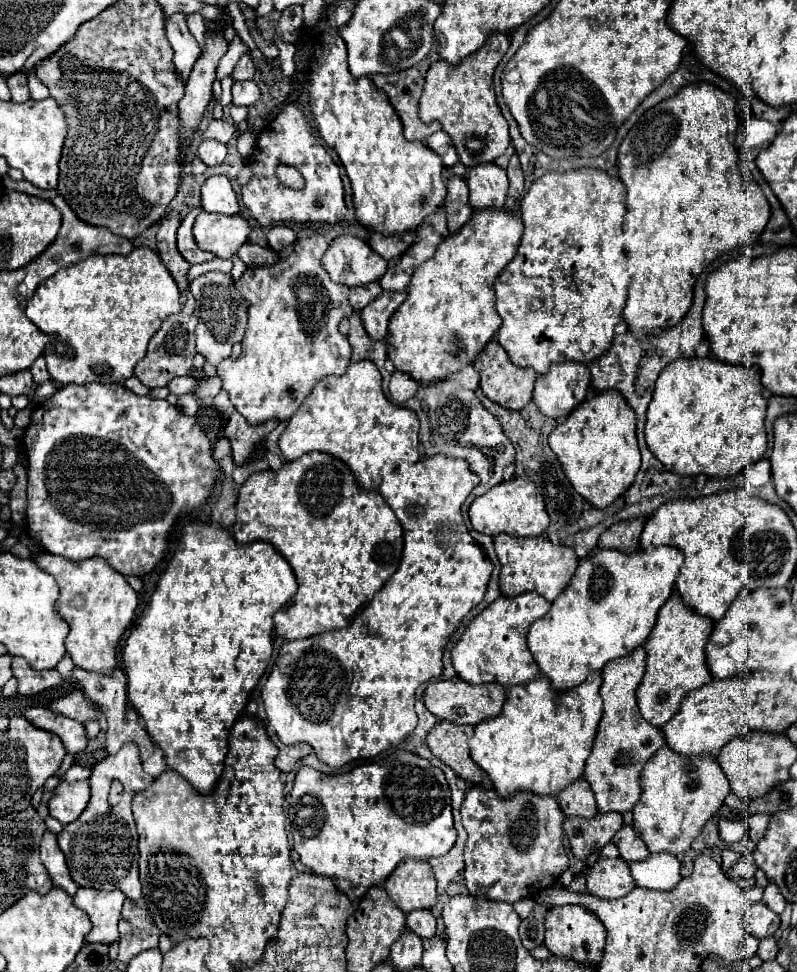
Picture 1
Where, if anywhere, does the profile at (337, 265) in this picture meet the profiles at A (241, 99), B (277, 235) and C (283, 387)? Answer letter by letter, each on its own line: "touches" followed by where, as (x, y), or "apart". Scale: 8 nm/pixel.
A: apart
B: apart
C: touches (327, 271)

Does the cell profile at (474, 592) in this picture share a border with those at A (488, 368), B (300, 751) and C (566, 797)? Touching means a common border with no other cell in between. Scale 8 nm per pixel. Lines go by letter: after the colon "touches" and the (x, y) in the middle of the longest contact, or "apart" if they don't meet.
A: apart
B: touches (279, 737)
C: apart

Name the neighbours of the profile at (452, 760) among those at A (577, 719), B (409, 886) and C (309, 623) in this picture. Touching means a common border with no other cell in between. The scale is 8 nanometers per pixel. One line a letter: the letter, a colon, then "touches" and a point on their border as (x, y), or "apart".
A: touches (475, 761)
B: apart
C: apart

